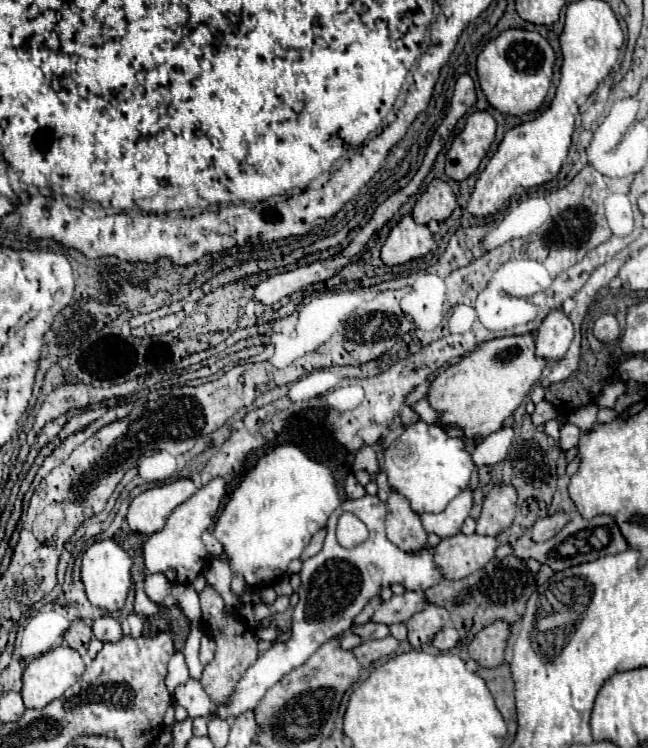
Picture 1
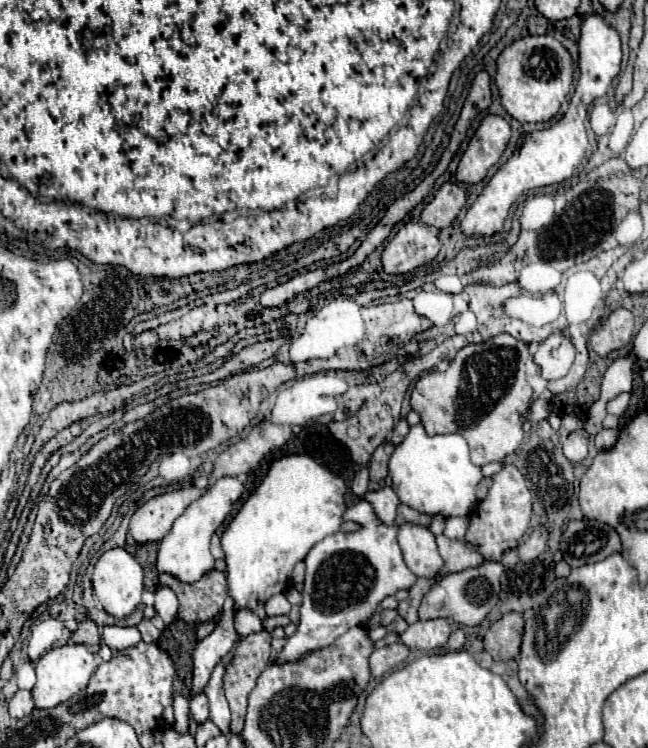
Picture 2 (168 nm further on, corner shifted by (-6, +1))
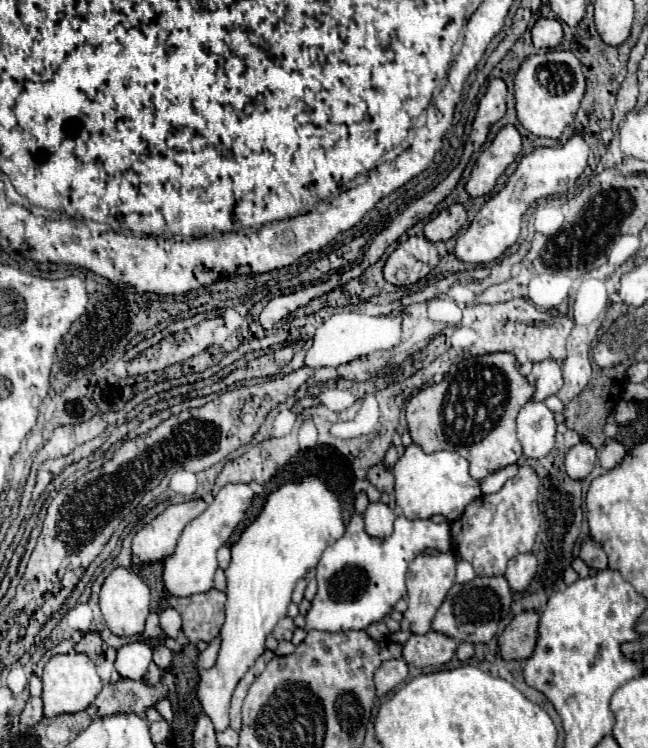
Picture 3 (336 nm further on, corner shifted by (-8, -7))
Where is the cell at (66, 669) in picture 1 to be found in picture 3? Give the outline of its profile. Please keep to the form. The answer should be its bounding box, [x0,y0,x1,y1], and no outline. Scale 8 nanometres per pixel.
[42,654,102,716]

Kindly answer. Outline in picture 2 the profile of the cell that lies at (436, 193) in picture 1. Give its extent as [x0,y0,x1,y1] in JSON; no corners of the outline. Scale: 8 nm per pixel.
[422,182,466,230]

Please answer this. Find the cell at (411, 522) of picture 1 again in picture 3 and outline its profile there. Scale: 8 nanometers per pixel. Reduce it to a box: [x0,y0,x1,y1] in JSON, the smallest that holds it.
[400,554,454,634]

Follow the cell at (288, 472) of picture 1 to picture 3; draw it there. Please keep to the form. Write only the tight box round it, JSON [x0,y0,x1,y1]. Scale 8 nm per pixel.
[198,476,346,732]

